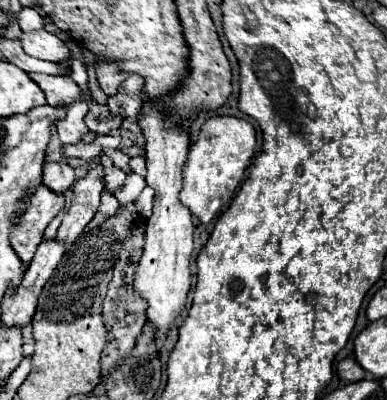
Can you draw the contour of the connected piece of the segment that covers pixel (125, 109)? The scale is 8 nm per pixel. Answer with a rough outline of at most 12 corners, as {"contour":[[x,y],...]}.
{"contour":[[130,76],[108,100],[112,114],[136,124],[142,110],[142,78]]}

